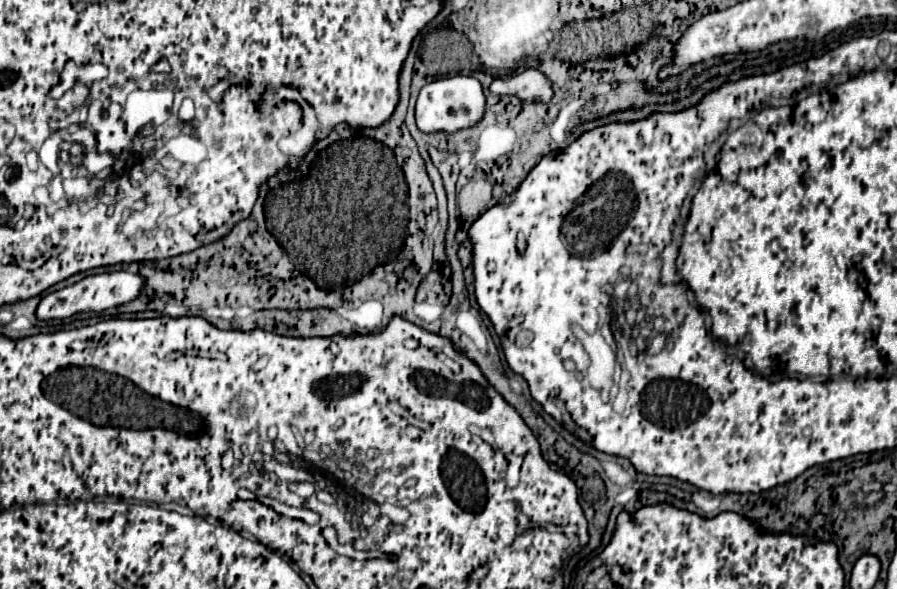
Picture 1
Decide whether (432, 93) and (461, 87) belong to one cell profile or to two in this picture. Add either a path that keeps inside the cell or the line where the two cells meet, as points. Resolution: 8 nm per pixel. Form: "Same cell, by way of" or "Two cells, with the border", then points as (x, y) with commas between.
Same cell, by way of (446, 86)

